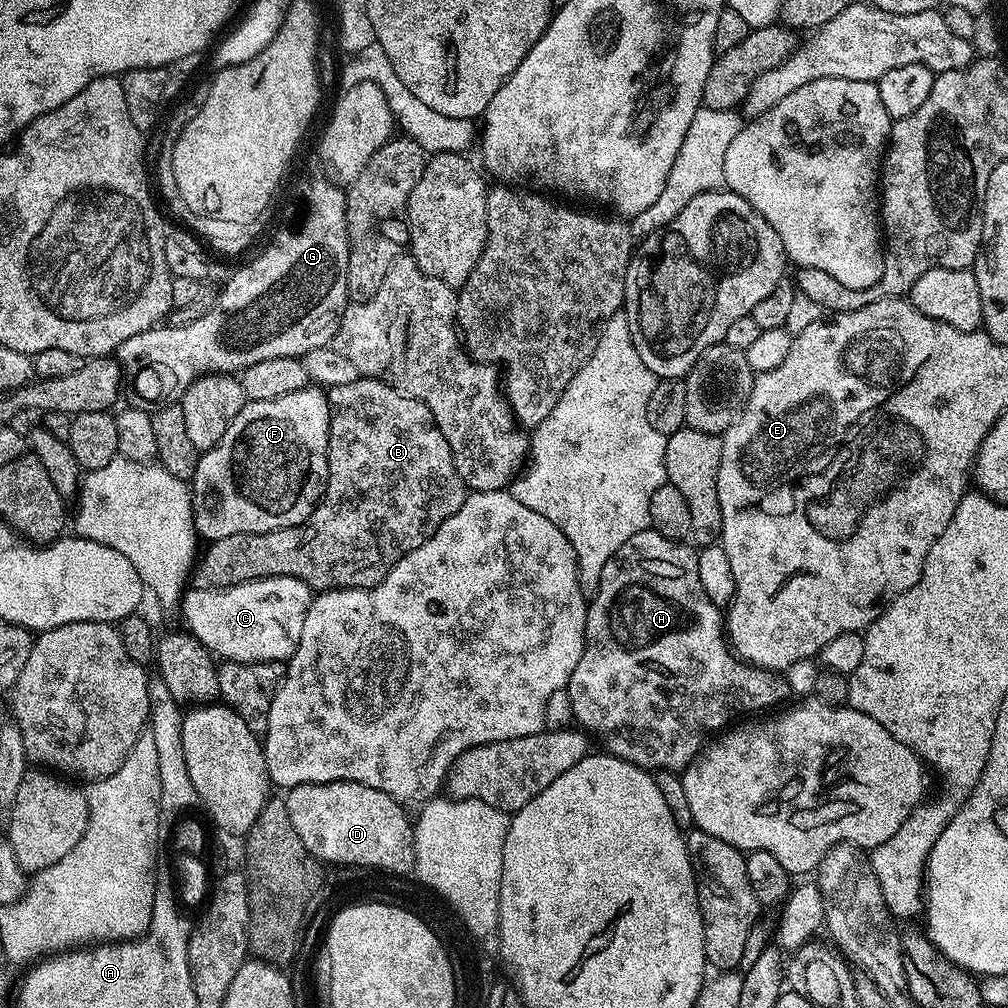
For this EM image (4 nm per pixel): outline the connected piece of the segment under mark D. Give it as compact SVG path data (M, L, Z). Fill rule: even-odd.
M349 780L303 784L287 789L283 801L302 846L325 865L359 861L383 864L386 873L400 874L415 854L414 824L404 813L405 805L390 794L382 794L382 790Z

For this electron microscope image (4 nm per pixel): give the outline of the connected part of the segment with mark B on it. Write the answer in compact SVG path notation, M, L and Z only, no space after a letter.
M361 378L354 382L348 382L346 386L334 386L326 392L332 417L330 418L330 430L328 431L328 481L324 484L324 494L320 498L315 510L310 514L307 524L298 528L279 528L269 532L255 532L249 536L242 534L230 534L230 538L211 541L207 545L208 553L201 555L194 565L190 580L197 588L229 588L245 584L251 580L261 580L271 576L293 576L317 593L333 592L336 588L375 588L383 582L386 574L402 557L410 550L422 546L424 540L428 540L436 533L438 526L450 518L462 506L466 495L466 489L458 470L454 466L454 458L442 430L434 422L434 414L421 402L412 396L403 396L395 388L382 380L369 380Z

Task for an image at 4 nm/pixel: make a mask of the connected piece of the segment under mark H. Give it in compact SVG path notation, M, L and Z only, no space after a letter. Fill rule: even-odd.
M651 530L634 534L626 546L622 546L606 562L606 570L602 570L602 578L595 596L591 597L584 627L584 649L582 658L578 658L578 666L574 666L574 674L570 674L567 691L570 694L570 706L574 706L574 721L585 733L597 736L604 743L603 751L609 756L617 756L640 768L679 773L687 768L709 739L708 732L715 733L725 726L731 725L743 712L760 714L763 708L775 709L783 705L784 699L790 696L788 683L783 675L770 672L766 668L754 668L737 658L726 639L726 628L722 623L722 612L717 604L706 598L706 590L702 590L702 578L698 578L698 558L687 543L671 540Z

